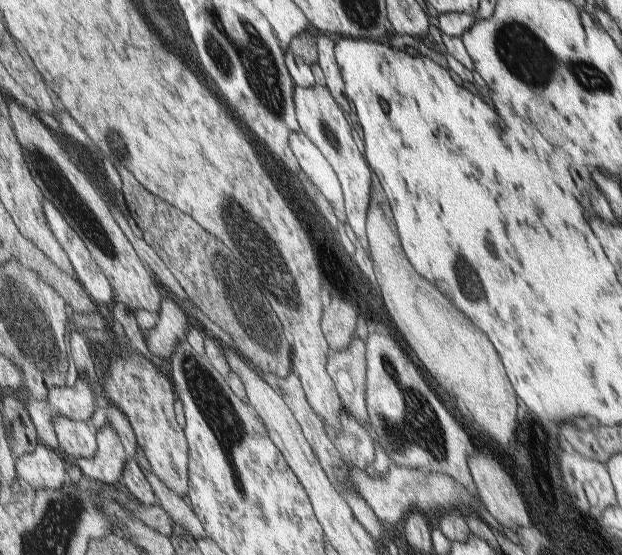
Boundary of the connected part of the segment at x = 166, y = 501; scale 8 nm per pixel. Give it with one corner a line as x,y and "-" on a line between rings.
142,469
142,472
145,474
154,491
157,503
167,511
167,515
169,515
171,521
175,525
184,527
195,539
206,537
205,530
199,518
195,515
191,507
185,503
183,498
173,493
152,470

